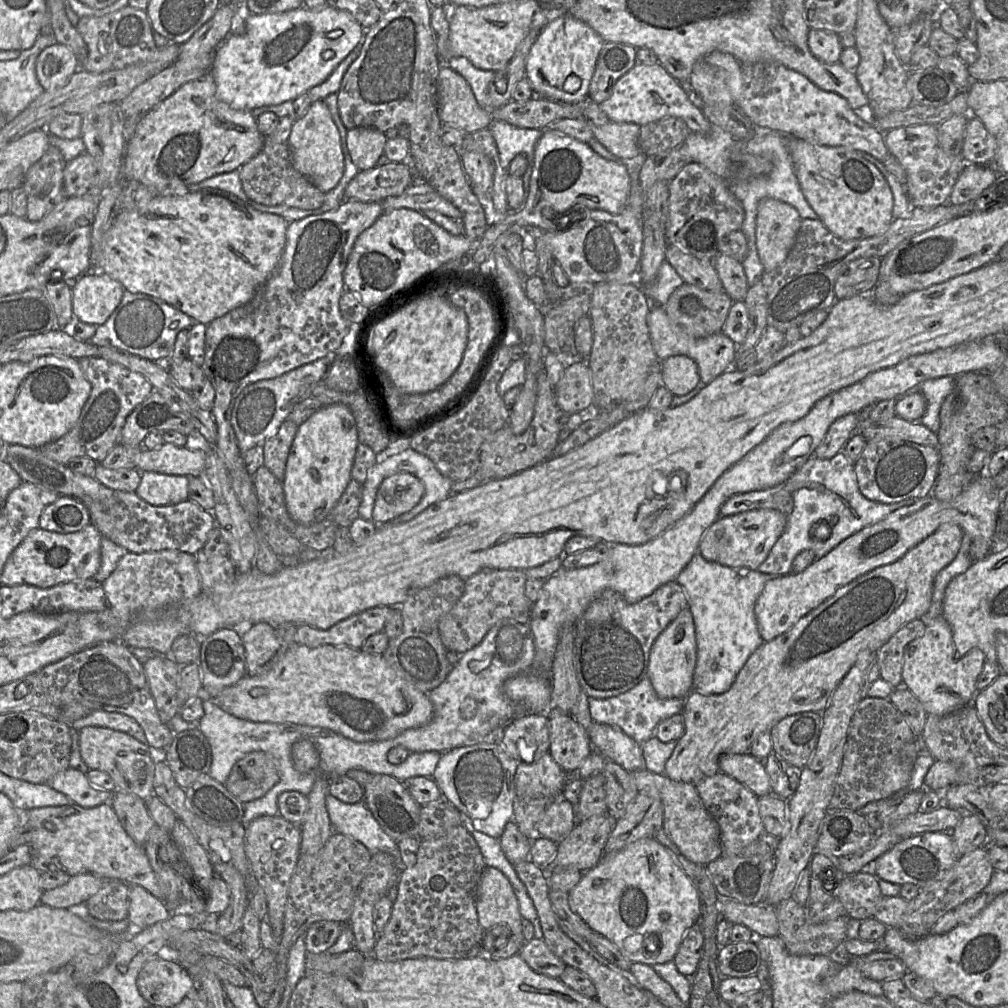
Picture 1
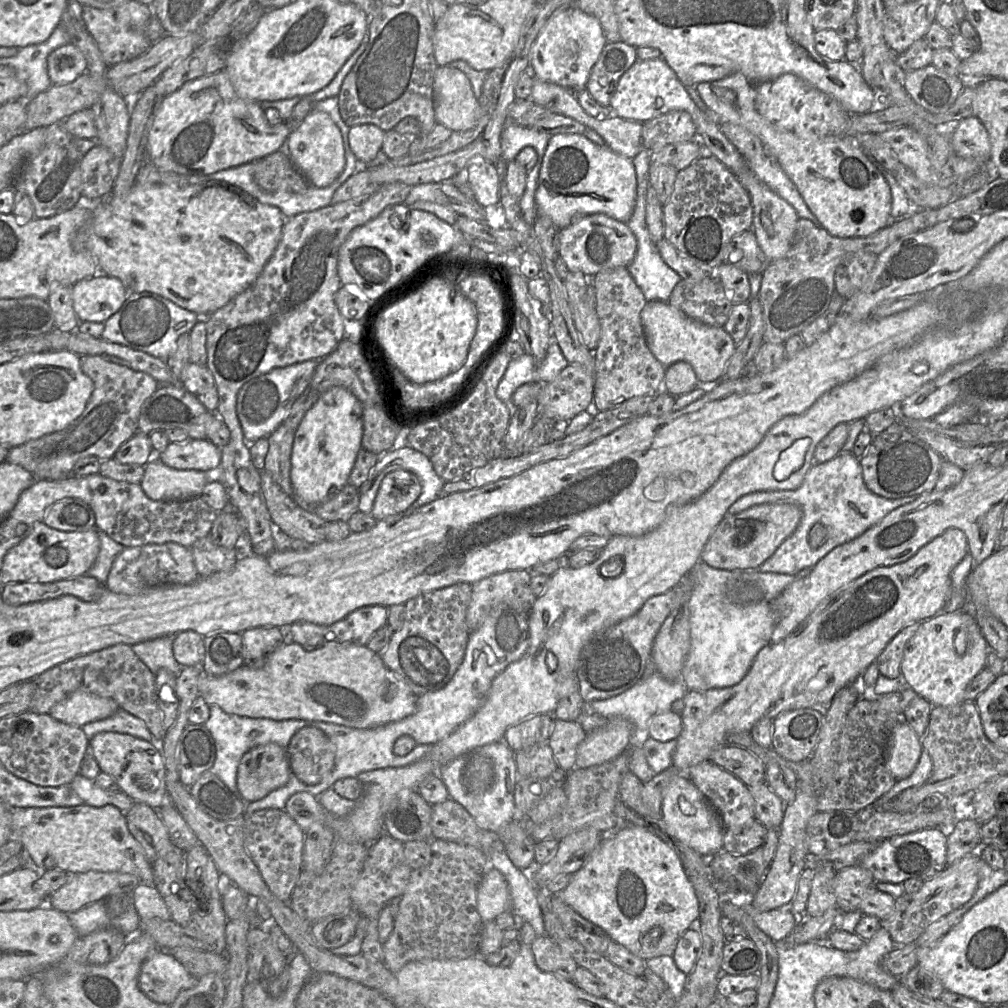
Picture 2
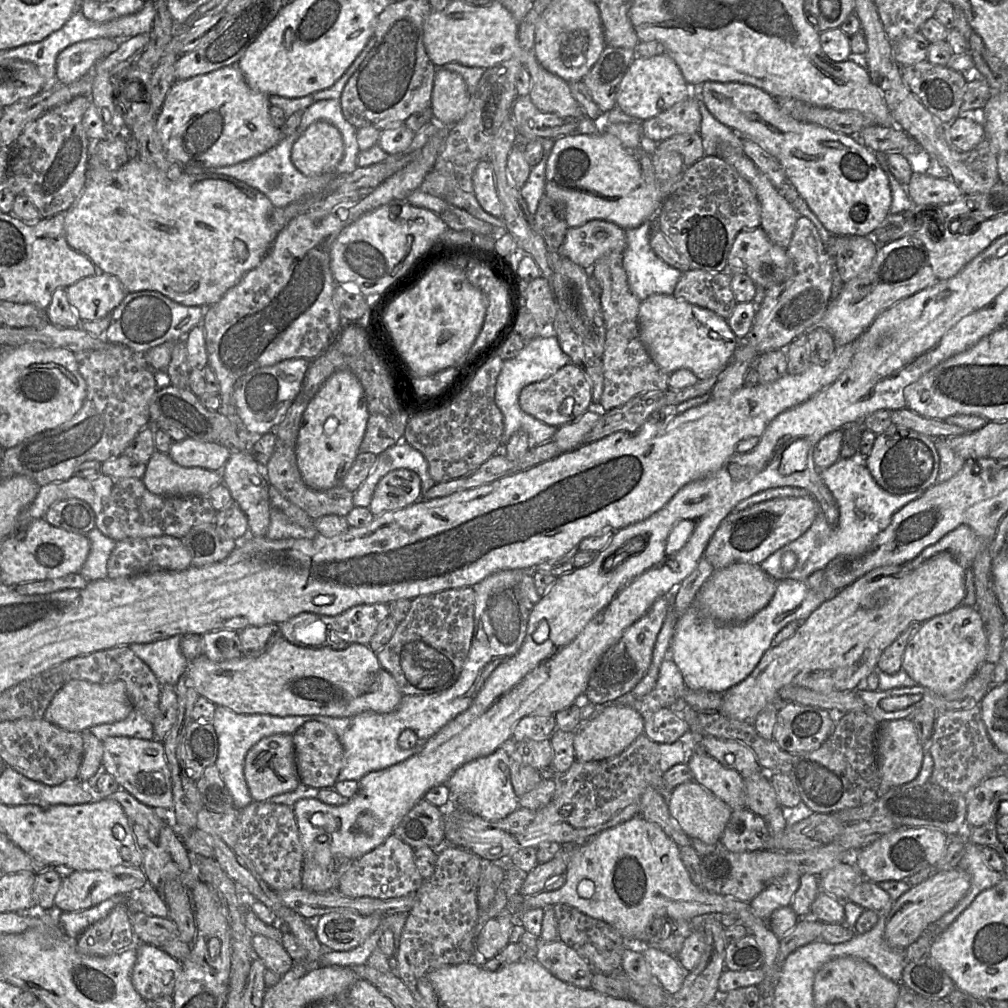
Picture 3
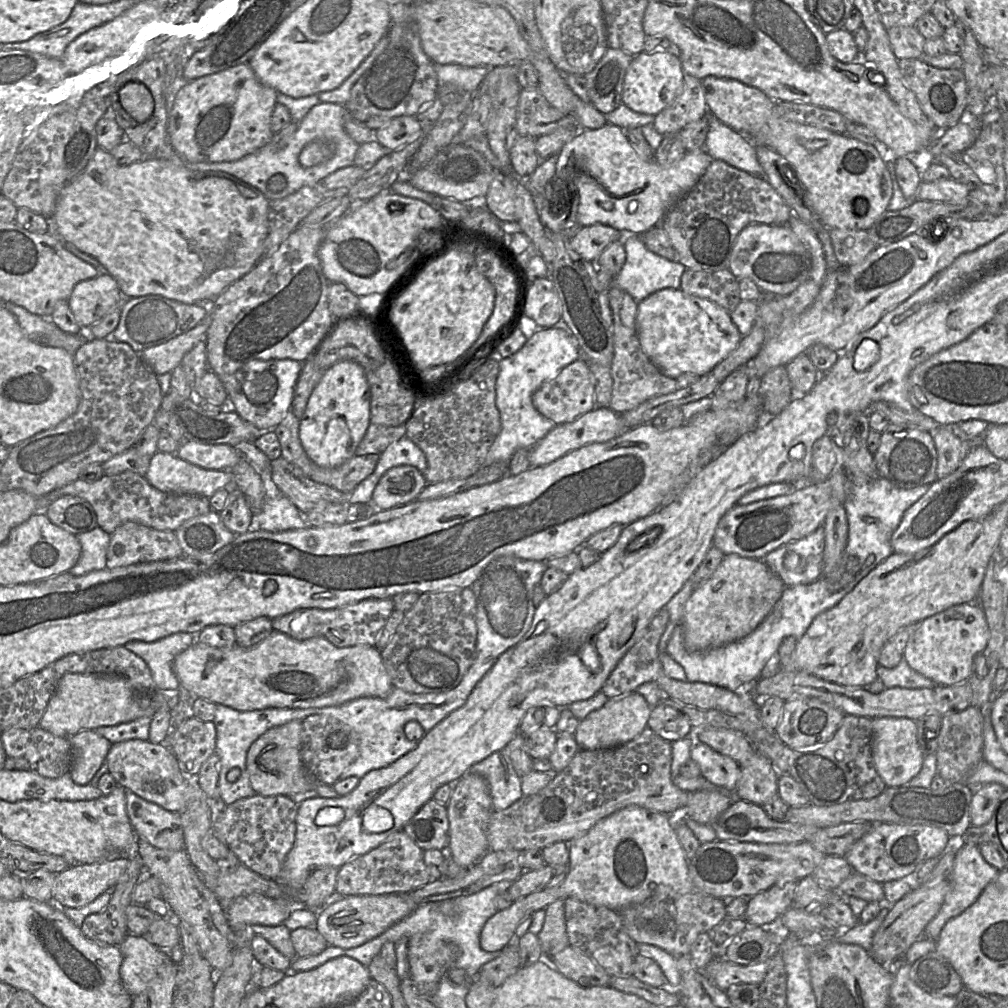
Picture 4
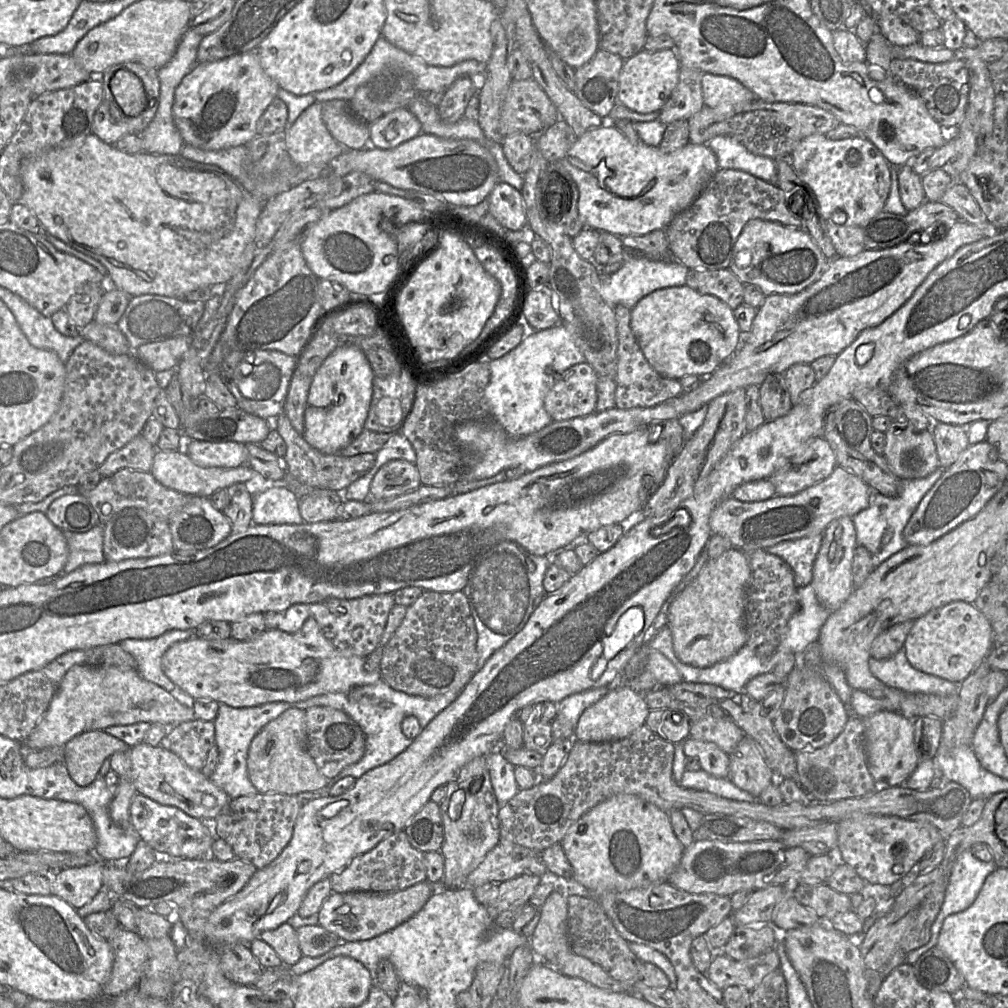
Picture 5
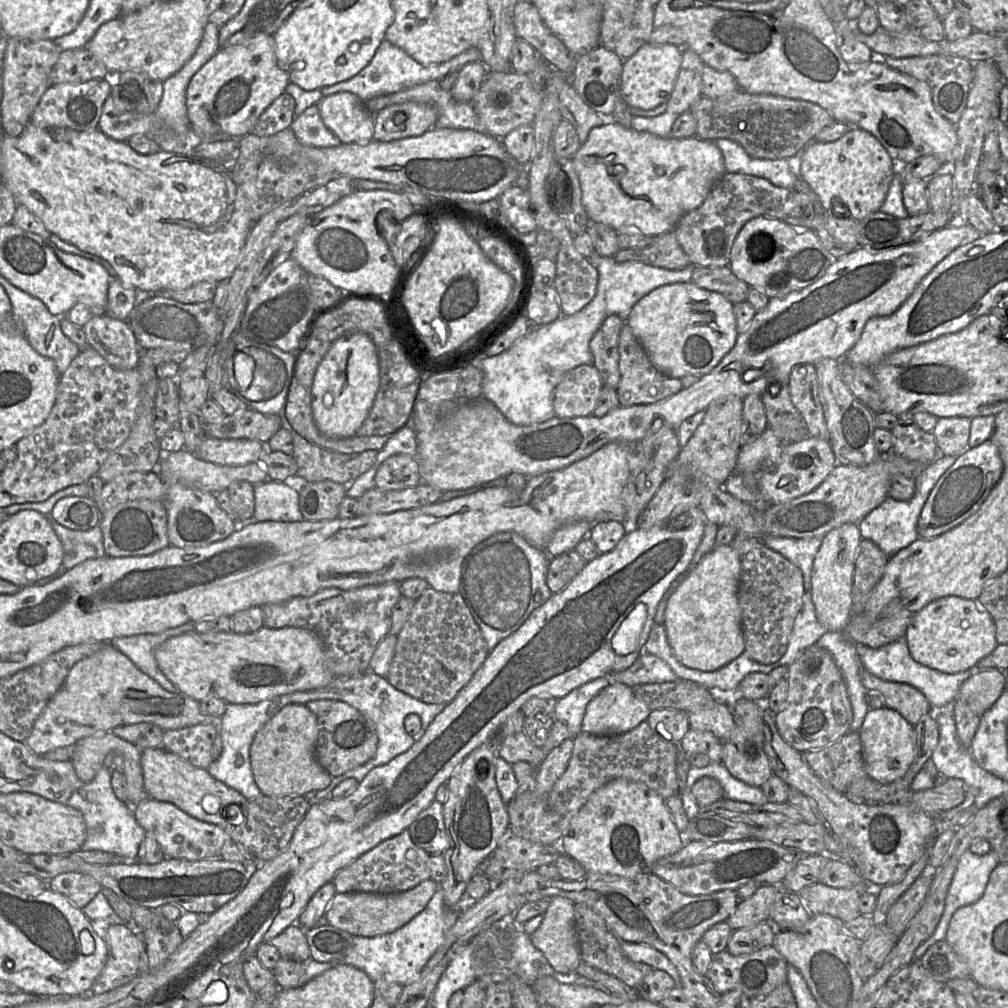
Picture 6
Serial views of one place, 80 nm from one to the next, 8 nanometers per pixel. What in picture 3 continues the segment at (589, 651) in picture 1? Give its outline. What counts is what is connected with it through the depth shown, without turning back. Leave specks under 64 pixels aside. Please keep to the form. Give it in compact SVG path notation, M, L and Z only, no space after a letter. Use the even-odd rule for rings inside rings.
M660 597L640 619L624 630L621 638L599 659L583 694L583 702L603 707L632 691L651 665L653 649L669 610L668 597Z

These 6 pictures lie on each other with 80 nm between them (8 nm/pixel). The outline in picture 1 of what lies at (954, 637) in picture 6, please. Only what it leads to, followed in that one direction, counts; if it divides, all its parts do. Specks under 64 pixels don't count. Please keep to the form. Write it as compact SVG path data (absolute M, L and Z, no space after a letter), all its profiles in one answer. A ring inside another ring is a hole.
M941 615L929 622L922 636L917 637L906 646L904 650L902 683L918 698L927 714L946 715L973 703L977 693L976 682L985 662L985 654L979 648L972 648L963 657L957 655L951 628Z

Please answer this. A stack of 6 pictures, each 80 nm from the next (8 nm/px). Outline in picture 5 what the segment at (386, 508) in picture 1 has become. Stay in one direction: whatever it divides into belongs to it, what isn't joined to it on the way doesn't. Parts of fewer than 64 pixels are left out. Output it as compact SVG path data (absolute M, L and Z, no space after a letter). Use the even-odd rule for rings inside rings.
M396 459L385 463L370 484L370 499L394 498L417 489L421 485L416 464Z

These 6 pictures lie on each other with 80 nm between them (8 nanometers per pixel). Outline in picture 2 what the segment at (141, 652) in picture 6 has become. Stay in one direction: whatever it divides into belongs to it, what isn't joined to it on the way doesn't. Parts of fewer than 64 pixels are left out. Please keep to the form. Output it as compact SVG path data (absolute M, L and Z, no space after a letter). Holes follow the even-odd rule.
M163 636L132 645L132 650L155 675L159 669L167 669L179 675L186 666L181 665L173 655L174 636Z

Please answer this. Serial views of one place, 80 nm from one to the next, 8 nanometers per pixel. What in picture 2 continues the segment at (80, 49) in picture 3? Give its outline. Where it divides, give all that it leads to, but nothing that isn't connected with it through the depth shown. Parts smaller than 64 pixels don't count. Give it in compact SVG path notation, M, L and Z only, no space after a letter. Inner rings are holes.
M67 44L49 54L47 72L52 85L68 84L87 72L87 61L76 46Z

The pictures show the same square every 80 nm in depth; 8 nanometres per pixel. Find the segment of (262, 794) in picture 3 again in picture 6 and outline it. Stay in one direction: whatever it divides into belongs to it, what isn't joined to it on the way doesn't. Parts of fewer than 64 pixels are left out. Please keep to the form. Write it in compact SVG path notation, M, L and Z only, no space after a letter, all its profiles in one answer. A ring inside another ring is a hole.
M288 704L279 710L255 735L250 748L250 762L254 780L263 795L269 797L305 796L310 791L327 788L332 776L315 757L317 717L305 704Z

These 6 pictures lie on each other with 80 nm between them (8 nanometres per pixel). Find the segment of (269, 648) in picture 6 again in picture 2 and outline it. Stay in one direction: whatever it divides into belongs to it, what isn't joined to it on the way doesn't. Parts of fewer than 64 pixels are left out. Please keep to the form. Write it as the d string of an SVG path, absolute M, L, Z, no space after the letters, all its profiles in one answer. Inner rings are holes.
M286 633L283 643L270 654L262 668L253 669L243 664L220 676L202 671L198 680L198 691L199 696L209 705L217 704L229 714L273 720L323 721L356 729L370 729L402 720L415 712L418 699L410 687L386 667L380 654L366 645L329 641L327 645L305 649L300 644L289 641Z

